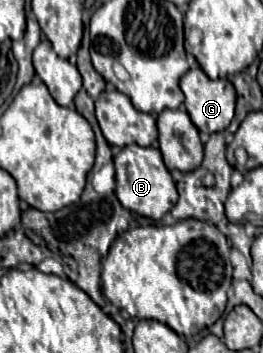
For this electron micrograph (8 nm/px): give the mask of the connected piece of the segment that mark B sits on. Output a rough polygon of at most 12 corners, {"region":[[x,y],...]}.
{"region":[[137,144],[113,158],[115,194],[151,220],[177,202],[157,148]]}

